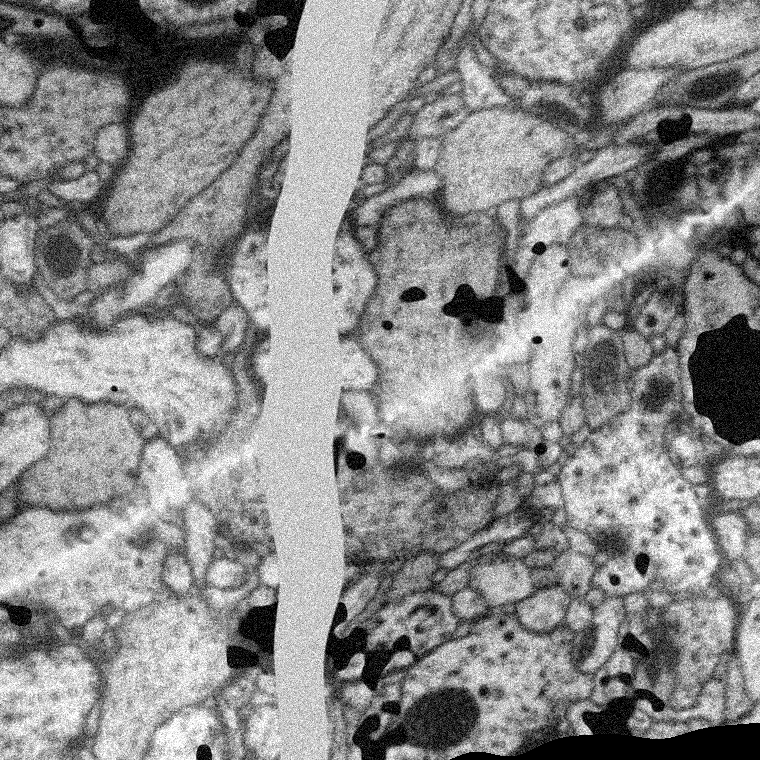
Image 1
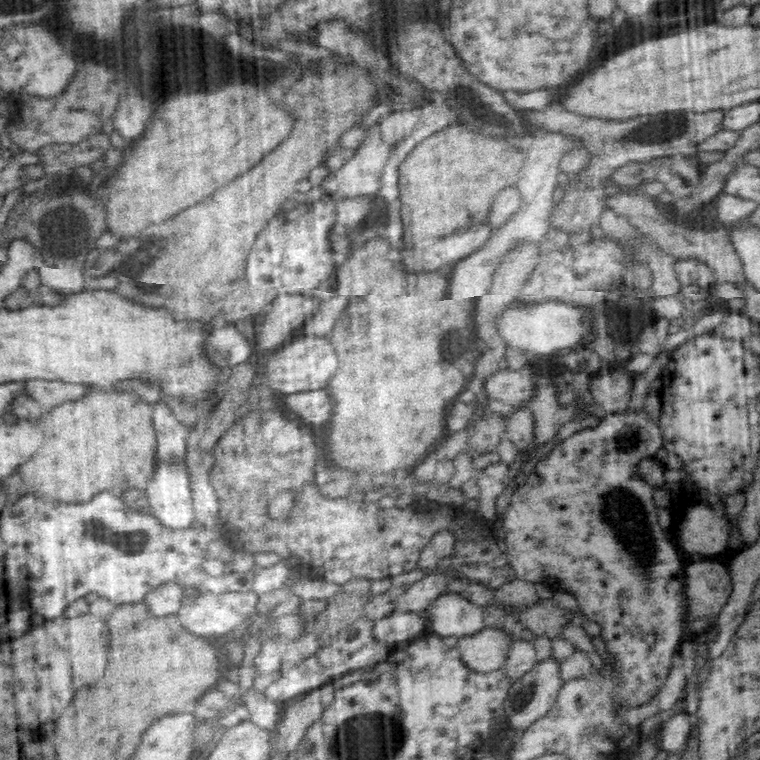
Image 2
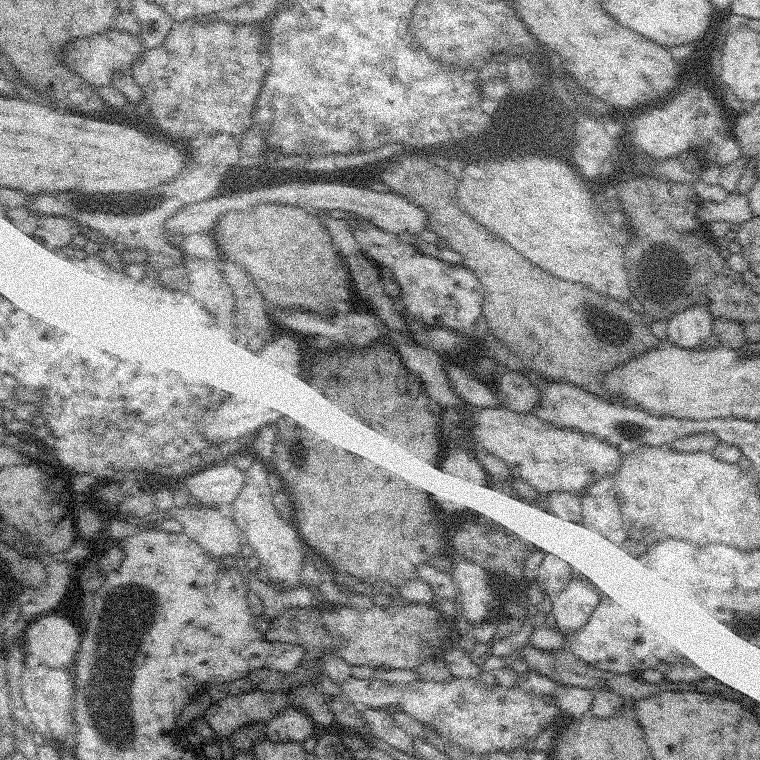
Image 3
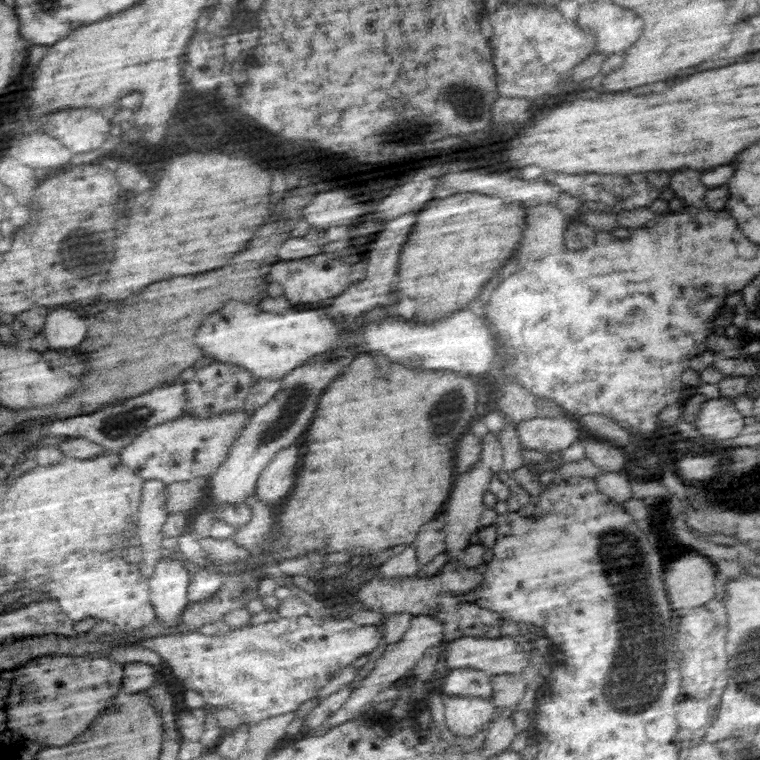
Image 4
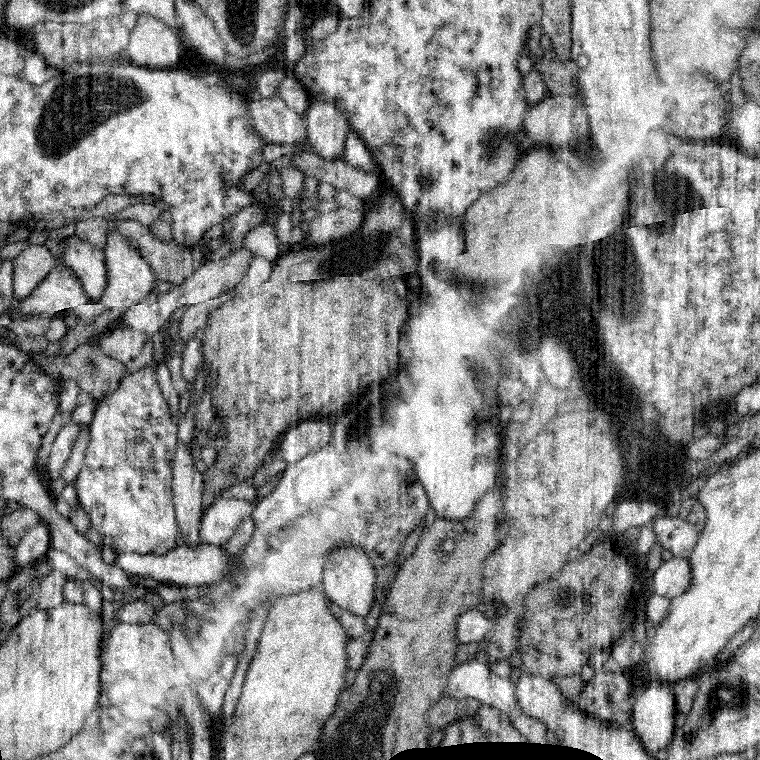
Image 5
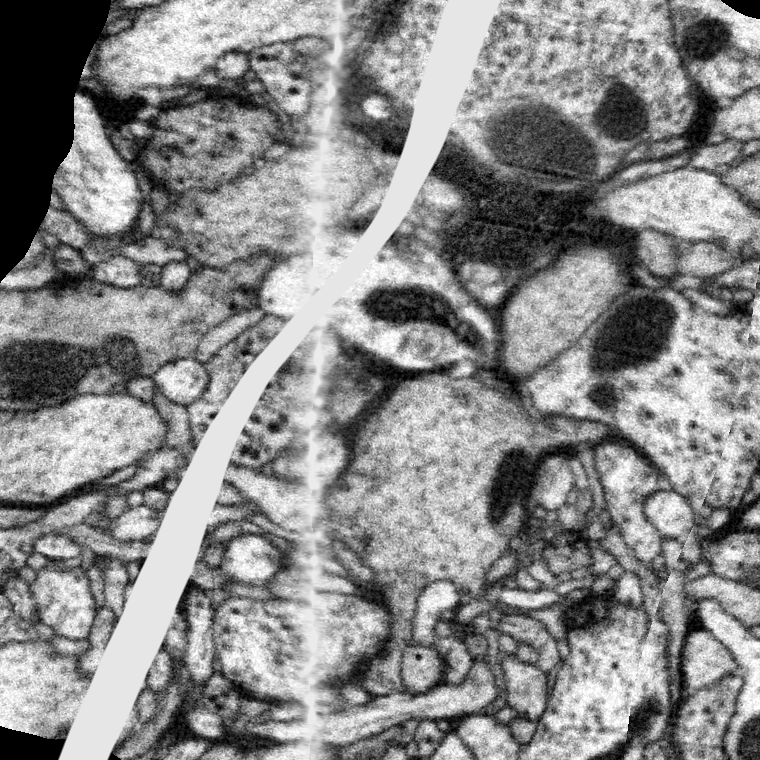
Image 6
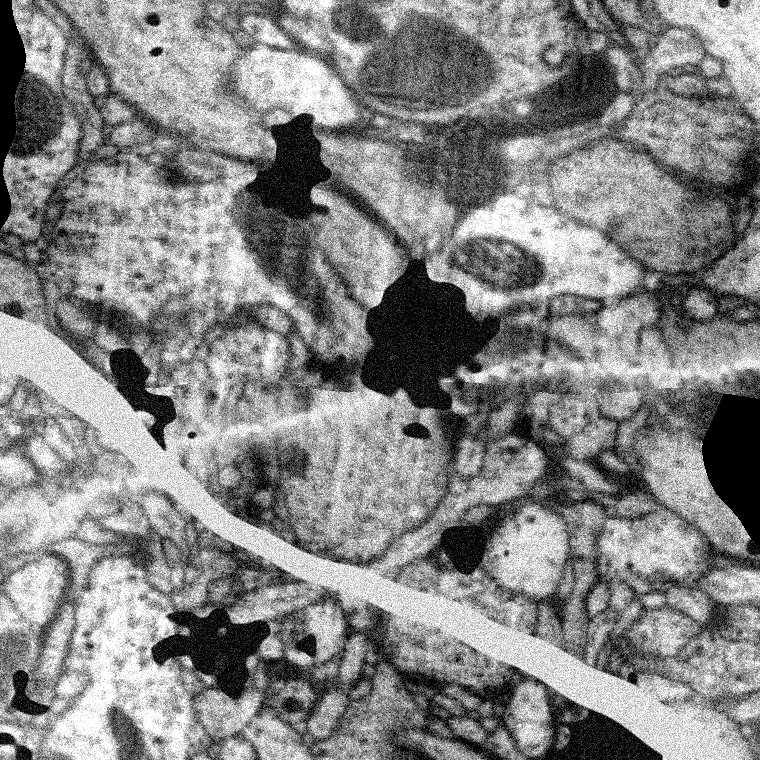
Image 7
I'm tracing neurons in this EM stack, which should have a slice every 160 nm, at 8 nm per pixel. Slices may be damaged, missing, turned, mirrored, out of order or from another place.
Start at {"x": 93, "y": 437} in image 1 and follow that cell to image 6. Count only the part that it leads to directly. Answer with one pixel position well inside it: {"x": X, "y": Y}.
{"x": 39, "y": 456}

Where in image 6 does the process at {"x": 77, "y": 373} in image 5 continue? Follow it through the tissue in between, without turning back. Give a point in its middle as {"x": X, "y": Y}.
{"x": 437, "y": 481}

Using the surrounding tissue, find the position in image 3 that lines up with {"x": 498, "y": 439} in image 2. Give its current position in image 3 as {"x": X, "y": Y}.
{"x": 251, "y": 534}

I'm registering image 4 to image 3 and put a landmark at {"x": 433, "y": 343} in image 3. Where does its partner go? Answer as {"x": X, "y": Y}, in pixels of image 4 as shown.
{"x": 323, "y": 333}

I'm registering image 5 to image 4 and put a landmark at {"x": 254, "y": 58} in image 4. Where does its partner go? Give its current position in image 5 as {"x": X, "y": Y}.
{"x": 714, "y": 391}

